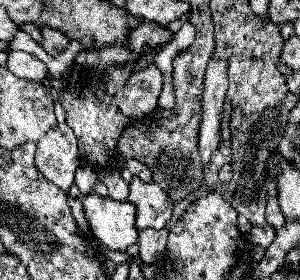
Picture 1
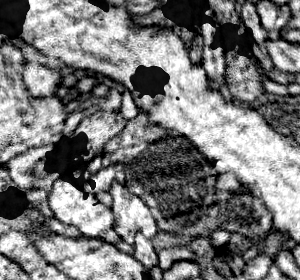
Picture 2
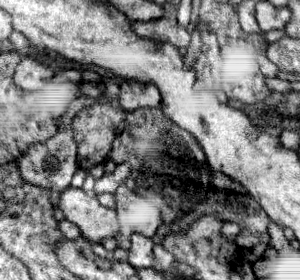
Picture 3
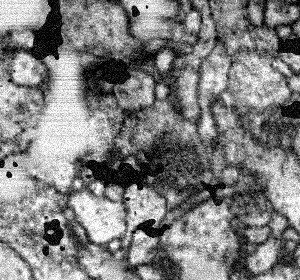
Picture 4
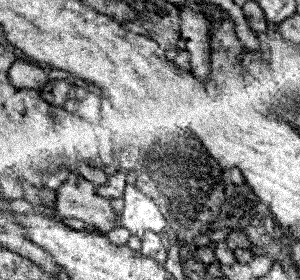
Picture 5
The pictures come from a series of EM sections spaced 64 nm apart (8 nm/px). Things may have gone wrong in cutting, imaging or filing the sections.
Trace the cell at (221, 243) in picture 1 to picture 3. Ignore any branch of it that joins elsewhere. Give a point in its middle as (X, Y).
(202, 246)

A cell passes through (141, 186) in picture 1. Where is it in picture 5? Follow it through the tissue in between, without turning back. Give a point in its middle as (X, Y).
(141, 213)

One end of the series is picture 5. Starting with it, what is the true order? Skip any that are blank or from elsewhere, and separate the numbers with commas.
5, 2, 3, 4, 1

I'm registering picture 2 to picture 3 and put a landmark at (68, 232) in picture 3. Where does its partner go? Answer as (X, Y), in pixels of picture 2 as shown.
(69, 233)

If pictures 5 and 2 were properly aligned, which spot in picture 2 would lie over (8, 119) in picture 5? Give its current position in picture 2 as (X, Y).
(25, 124)

